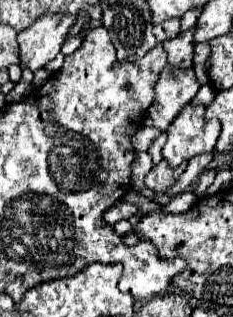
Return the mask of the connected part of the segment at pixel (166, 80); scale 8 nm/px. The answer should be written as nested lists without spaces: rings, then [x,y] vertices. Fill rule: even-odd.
[[[164,67],[160,79],[154,87],[156,97],[154,103],[148,107],[144,125],[156,127],[160,131],[168,131],[172,121],[178,117],[180,109],[192,101],[198,93],[200,83],[194,77],[192,69],[170,69]]]

